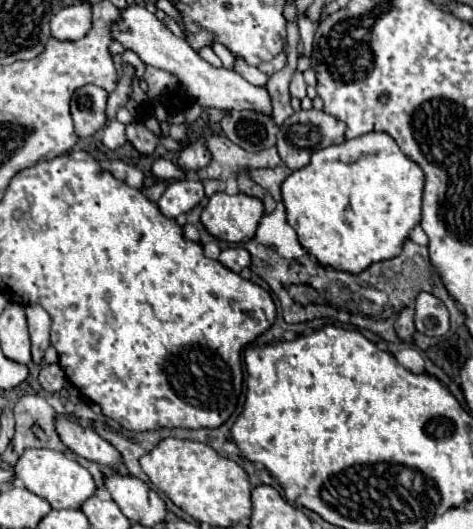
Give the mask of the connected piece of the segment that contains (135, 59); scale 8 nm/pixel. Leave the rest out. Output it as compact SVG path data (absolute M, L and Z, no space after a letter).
M126 50L123 53L122 58L126 63L131 64L136 68L136 75L141 81L143 79L146 65L141 61L139 56L131 50Z

